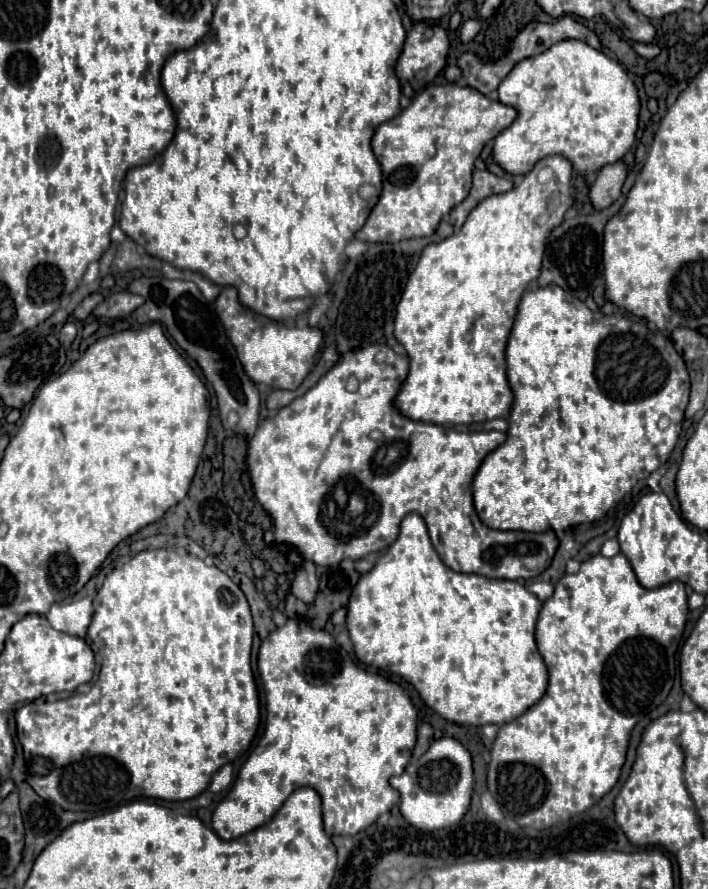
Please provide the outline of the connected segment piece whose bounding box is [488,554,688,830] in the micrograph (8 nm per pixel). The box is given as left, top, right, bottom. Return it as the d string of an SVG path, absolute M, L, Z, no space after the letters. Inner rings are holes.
M598 554L598 556L582 562L582 566L576 574L566 574L560 578L558 584L552 584L552 586L554 586L554 596L544 602L544 606L540 610L538 624L536 624L536 644L538 644L538 650L548 666L548 672L550 672L548 690L540 698L540 702L536 702L528 712L524 712L522 716L518 716L512 722L500 726L500 732L492 744L492 760L488 764L488 790L502 806L502 812L508 818L516 820L520 826L532 826L532 828L540 828L540 830L550 828L558 822L566 822L574 814L584 812L594 802L598 802L604 794L608 794L610 788L618 782L620 770L626 762L626 750L628 750L628 740L630 740L632 728L638 724L640 716L644 716L648 712L648 702L654 702L654 706L660 706L672 688L674 670L676 670L676 664L674 664L676 650L682 640L682 632L684 632L686 616L688 616L688 594L686 594L686 586L682 582L670 582L666 586L648 590L638 584L636 574L634 574L630 562L624 558L624 554L616 554L614 558L604 558Z

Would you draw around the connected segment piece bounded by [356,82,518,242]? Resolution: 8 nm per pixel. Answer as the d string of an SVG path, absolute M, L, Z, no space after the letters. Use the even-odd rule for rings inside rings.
M430 84L418 94L408 108L404 108L396 118L380 124L372 138L372 150L384 170L384 188L378 204L374 206L364 228L356 234L364 242L400 242L404 238L432 236L438 228L442 216L446 216L454 206L458 206L472 188L474 162L480 156L486 142L496 138L504 128L516 120L516 108L490 100L476 88L460 84Z

